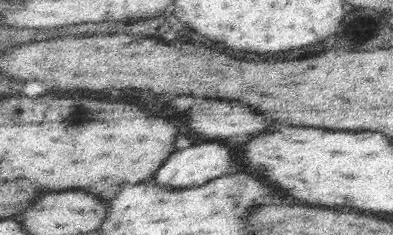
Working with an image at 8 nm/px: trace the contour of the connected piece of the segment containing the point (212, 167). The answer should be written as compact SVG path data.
M207 142L207 144L199 144L199 146L189 146L185 150L177 150L177 152L167 155L167 158L153 174L153 184L161 189L170 189L171 191L194 188L213 180L213 178L227 174L229 168L233 166L233 162L235 162L233 154L229 152L229 148L225 148L221 144Z

